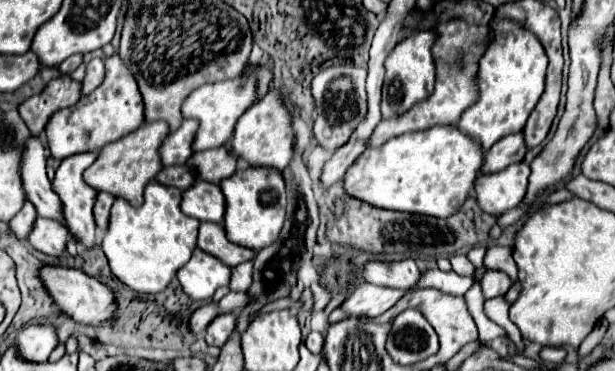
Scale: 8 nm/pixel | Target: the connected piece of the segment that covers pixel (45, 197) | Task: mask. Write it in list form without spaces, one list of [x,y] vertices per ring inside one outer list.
[[[30,136],[24,144],[20,176],[26,198],[36,206],[38,214],[44,218],[62,220],[62,204],[50,188],[50,180],[46,176],[46,150],[38,136]]]

